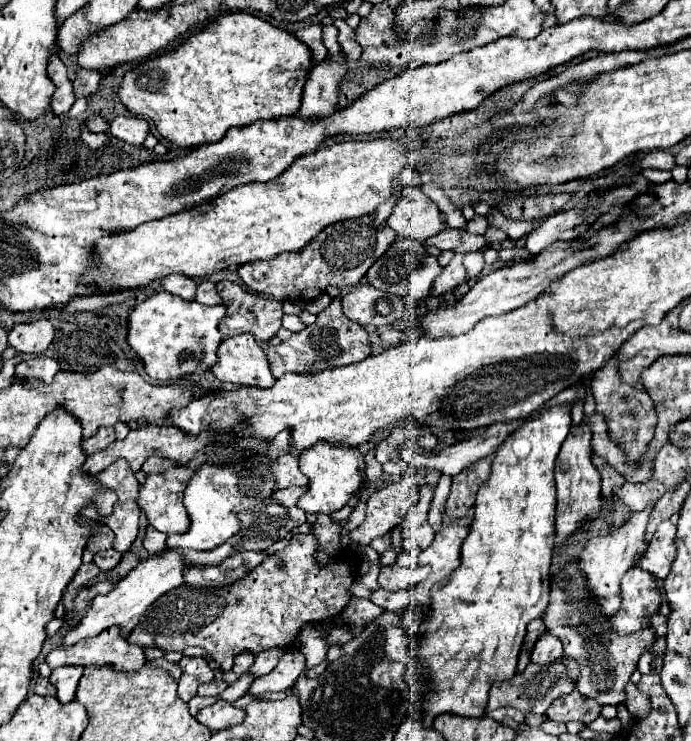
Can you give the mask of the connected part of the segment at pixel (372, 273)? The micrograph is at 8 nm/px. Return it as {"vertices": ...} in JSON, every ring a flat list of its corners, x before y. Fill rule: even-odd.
{"vertices":[[397,239,383,257,379,257,373,267,367,271,367,281,383,289,387,293,395,293,401,297,411,297,411,299,425,299,429,297,429,291,433,289,433,281,441,275,443,267,439,265,435,255,429,255,425,247,413,239]]}

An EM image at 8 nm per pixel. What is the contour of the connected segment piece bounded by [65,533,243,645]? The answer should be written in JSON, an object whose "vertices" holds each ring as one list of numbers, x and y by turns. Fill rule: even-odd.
{"vertices":[[233,535,233,539,225,541,223,545,219,545,217,549,211,549,211,551,181,551,181,549,167,549,165,553,161,555,151,555,147,557,143,563,139,563,127,577,119,579,115,583,115,587,107,593,107,595,97,595,93,601,91,601,91,607,87,611,87,615,79,621,77,627,73,627,67,637,65,637,65,645,73,645,77,643,79,639,85,639,85,637,93,637,101,631,105,631,107,627,113,627,113,625,119,625,121,627,121,633,127,637,133,627,137,627,137,623,141,621,141,617,145,615,145,611,161,597,165,595,167,591,175,589,175,587,181,587,185,583,183,579,183,573,185,573,185,567,205,567,205,565,217,565,217,563,223,563,225,559,233,557,237,553,237,543,241,543,243,535]]}

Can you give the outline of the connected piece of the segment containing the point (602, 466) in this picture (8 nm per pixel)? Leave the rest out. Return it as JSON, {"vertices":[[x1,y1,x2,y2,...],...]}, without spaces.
{"vertices":[[593,455,593,465,597,467,597,471,599,471,599,475,601,475,601,487,603,487,603,497,607,497,607,499,611,499,611,495,613,495,613,487,615,485,623,485,625,483,625,479,623,479,623,475,621,473,617,473,601,455]]}

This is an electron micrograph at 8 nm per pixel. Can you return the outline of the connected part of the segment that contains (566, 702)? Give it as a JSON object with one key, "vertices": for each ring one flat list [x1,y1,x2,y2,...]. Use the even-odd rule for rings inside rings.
{"vertices":[[577,689,569,695,557,697,551,707,547,709,547,717,553,721,583,721,583,723,591,723,593,719,599,717,601,705,595,703,593,699,587,699,585,695,581,695]]}

